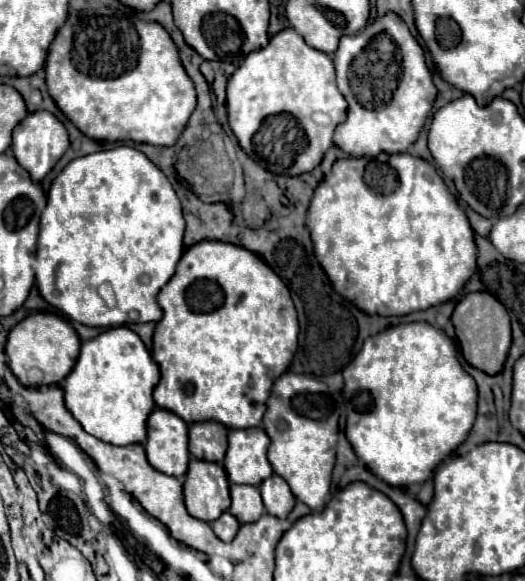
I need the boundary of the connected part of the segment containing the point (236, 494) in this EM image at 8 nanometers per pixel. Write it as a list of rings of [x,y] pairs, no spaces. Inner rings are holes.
[[[230,485],[230,513],[238,519],[238,523],[252,523],[264,515],[264,505],[258,487],[252,485]]]

